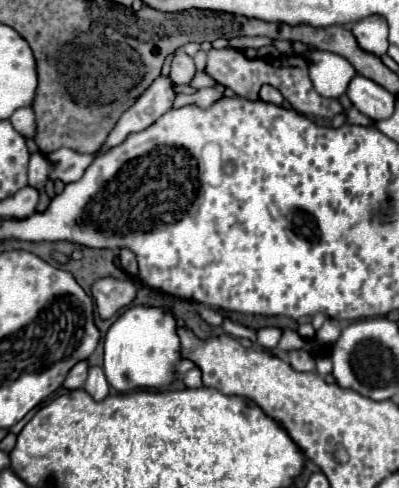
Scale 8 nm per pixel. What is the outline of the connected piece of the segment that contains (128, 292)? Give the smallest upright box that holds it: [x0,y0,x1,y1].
[92,278,136,320]

